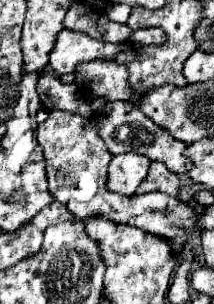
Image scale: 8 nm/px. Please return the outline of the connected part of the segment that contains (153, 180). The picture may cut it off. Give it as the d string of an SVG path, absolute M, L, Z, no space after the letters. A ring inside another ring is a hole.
M150 162L148 176L138 186L136 196L144 194L144 192L164 192L170 196L178 196L178 190L180 190L180 178L176 174L172 174L164 164Z

